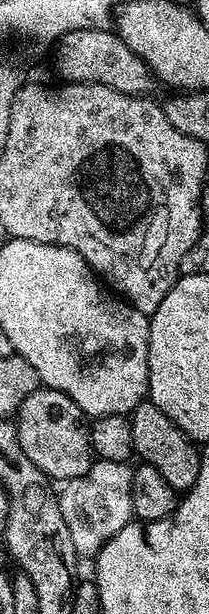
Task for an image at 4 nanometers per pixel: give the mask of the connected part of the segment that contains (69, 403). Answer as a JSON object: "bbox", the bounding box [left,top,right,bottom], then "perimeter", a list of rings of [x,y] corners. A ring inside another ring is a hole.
{"bbox":[16,387,92,481],"perimeter":[[[42,387],[34,391],[26,398],[24,405],[20,405],[16,416],[16,426],[20,449],[24,449],[24,453],[28,453],[28,461],[32,461],[32,465],[36,465],[36,469],[43,471],[47,480],[67,481],[88,473],[92,464],[88,419],[82,414],[82,410],[76,405],[76,401],[72,401],[72,397],[68,397],[59,391],[53,391],[51,387]]]}

